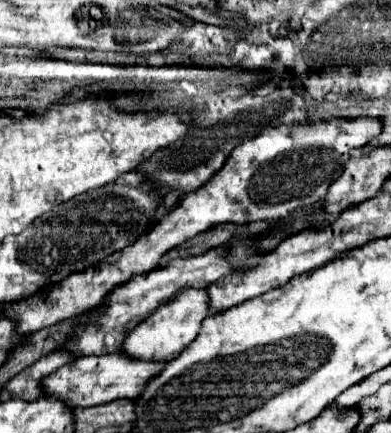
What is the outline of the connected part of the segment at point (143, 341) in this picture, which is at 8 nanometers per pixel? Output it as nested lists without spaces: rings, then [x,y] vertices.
[[[181,289],[167,303],[155,309],[143,323],[139,323],[123,343],[123,353],[145,359],[145,361],[165,361],[177,357],[197,335],[203,319],[209,315],[209,295],[205,289]]]

